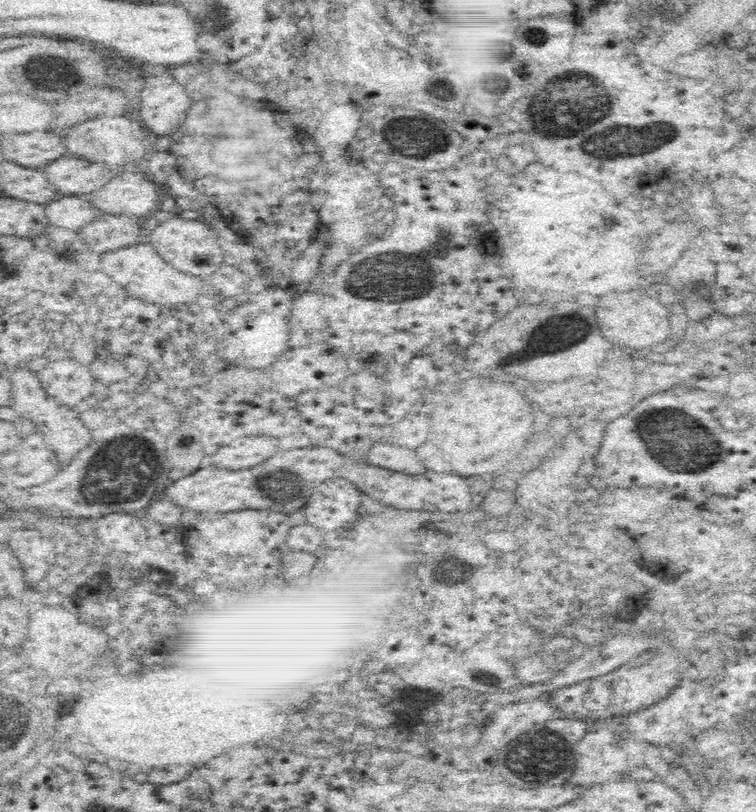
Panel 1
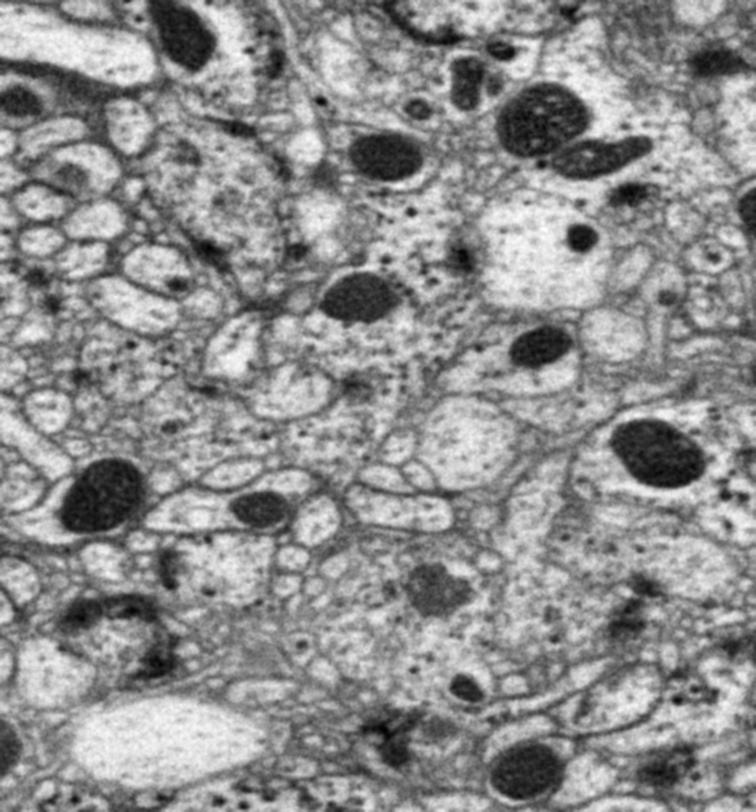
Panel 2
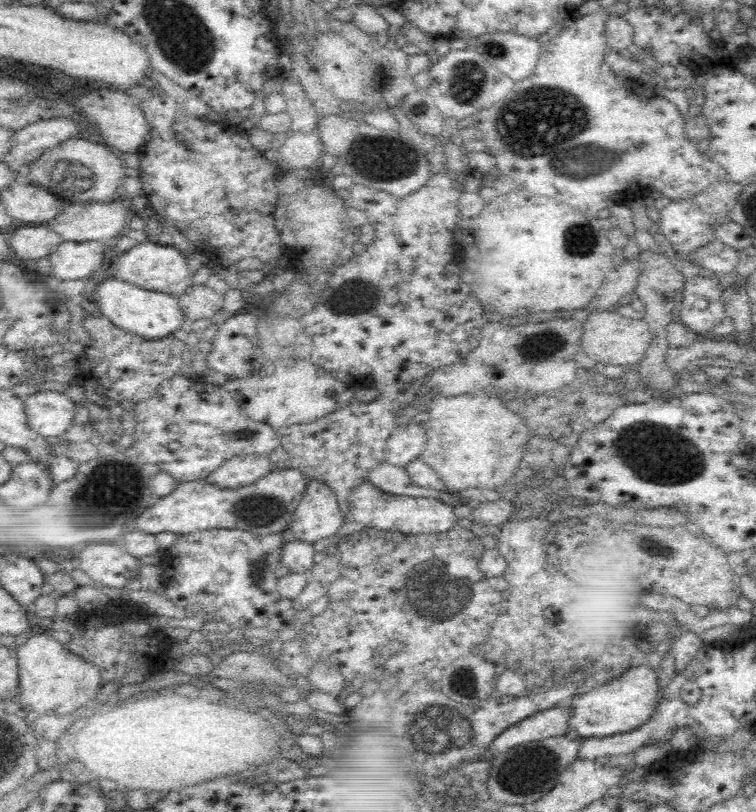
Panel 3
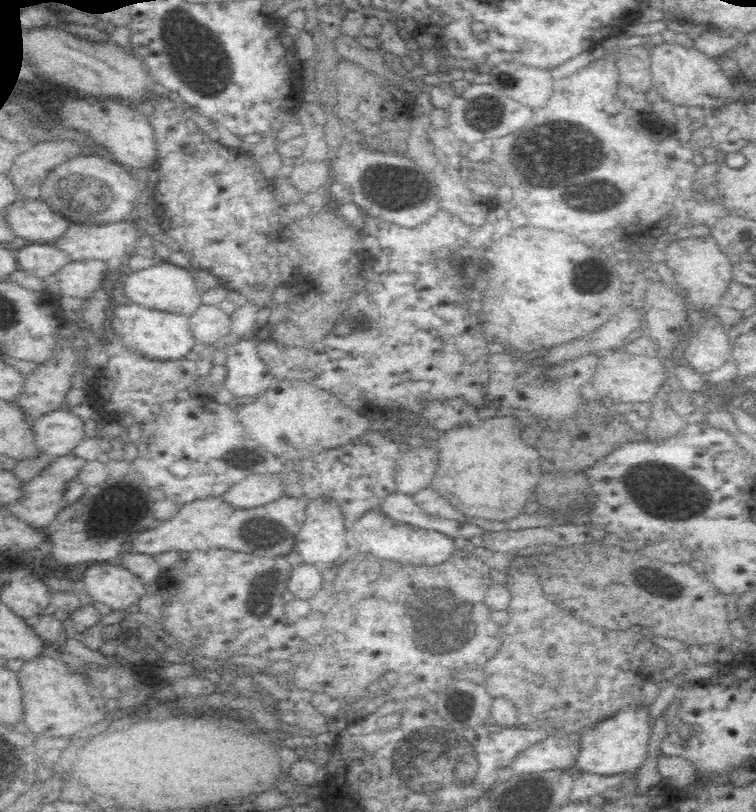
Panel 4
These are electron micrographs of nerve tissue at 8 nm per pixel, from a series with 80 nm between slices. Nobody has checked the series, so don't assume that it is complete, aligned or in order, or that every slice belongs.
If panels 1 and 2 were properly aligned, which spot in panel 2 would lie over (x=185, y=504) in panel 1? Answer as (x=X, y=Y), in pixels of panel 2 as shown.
(x=167, y=528)

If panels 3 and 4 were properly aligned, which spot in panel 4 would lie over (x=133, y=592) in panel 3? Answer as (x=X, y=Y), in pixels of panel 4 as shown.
(x=134, y=612)

